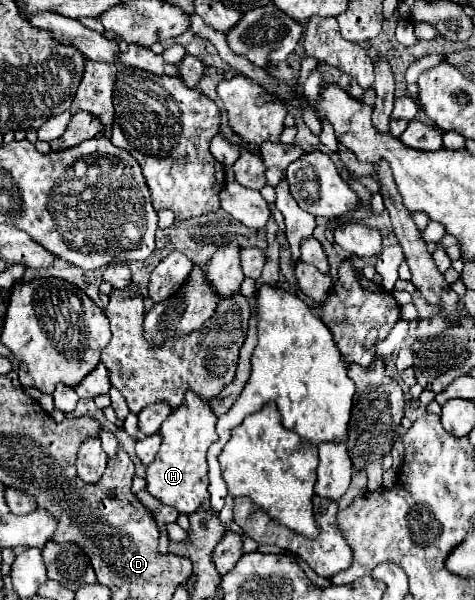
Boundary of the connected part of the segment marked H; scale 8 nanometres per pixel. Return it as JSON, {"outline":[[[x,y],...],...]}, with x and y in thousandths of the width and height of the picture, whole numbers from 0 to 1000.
{"outline":[[[394,655],[381,678],[360,685],[360,692],[339,708],[335,722],[343,728],[343,738],[326,768],[309,778],[305,815],[343,842],[368,845],[373,855],[402,858],[423,845],[427,835],[440,832],[436,748],[444,745],[444,738],[461,732],[453,718],[453,705],[457,705],[457,695],[440,682],[440,675],[427,672],[411,655]]]}

